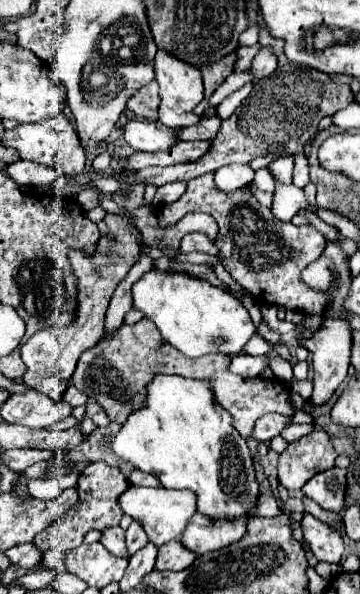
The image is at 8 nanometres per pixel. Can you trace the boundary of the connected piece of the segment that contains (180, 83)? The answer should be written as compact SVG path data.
M158 50L156 54L156 82L160 86L160 108L158 108L158 118L164 126L168 128L184 128L184 126L194 126L200 118L194 114L194 108L200 104L204 98L204 84L202 84L202 74L198 68L180 62L164 50Z

